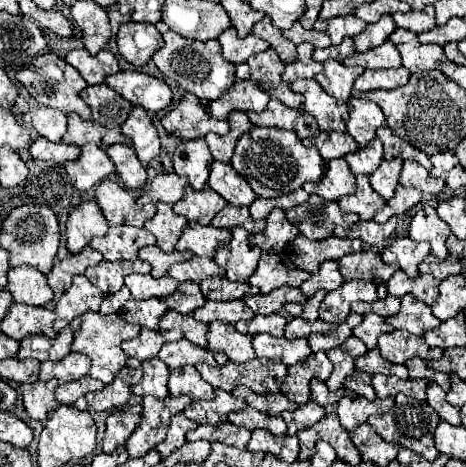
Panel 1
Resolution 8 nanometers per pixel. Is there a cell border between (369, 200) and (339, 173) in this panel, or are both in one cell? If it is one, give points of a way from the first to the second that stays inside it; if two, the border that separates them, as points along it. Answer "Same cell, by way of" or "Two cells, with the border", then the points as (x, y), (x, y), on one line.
Two cells, with the border (337, 201), (339, 201), (339, 199), (342, 199), (343, 197), (355, 193), (356, 176)

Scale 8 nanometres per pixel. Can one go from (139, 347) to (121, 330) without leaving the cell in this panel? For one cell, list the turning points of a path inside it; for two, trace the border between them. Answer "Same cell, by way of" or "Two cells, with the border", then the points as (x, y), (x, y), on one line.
Two cells, with the border (130, 358), (121, 349), (121, 345), (129, 339), (138, 337), (141, 334), (142, 328)

